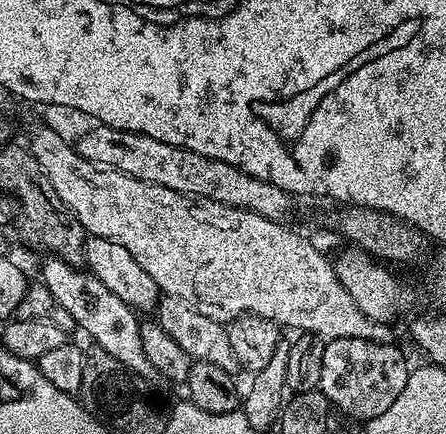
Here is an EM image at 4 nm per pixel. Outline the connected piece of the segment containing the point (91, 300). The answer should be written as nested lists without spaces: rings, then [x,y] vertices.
[[[50,256],[45,259],[47,262],[42,266],[41,285],[52,292],[55,306],[64,308],[68,316],[72,316],[75,327],[83,330],[91,339],[93,345],[104,348],[108,356],[116,356],[120,364],[124,364],[132,372],[136,372],[147,380],[155,377],[152,368],[152,360],[144,356],[144,348],[140,344],[140,318],[139,315],[116,292],[108,292],[100,280],[87,272],[85,269],[69,266],[64,260]]]

